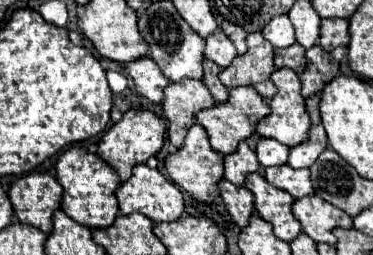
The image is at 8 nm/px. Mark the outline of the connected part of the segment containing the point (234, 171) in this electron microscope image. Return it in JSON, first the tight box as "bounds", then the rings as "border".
{"bounds":[225,142,263,186],"border":[[[241,142],[241,148],[233,156],[225,156],[225,178],[235,186],[245,186],[245,178],[251,172],[263,172],[263,166],[247,142]]]}

